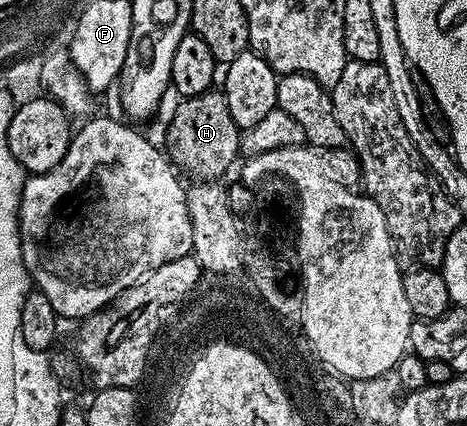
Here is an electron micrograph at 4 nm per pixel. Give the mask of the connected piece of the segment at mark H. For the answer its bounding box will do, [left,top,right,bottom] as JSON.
[164,91,243,181]

